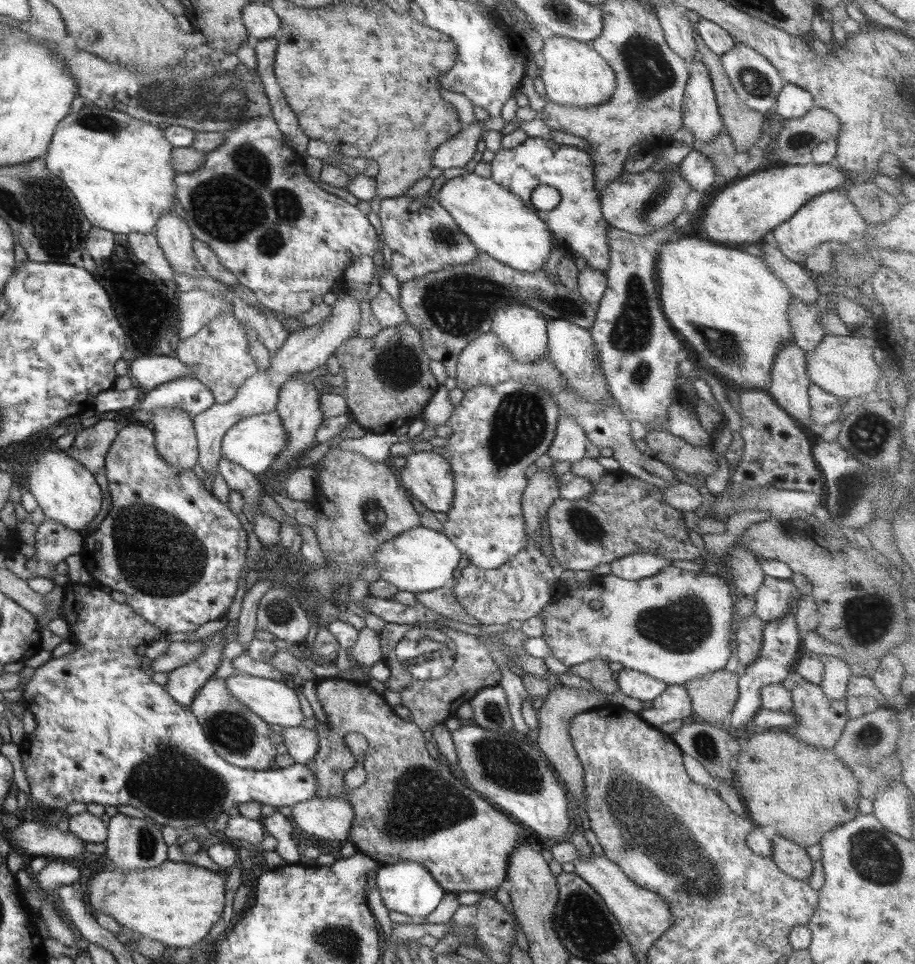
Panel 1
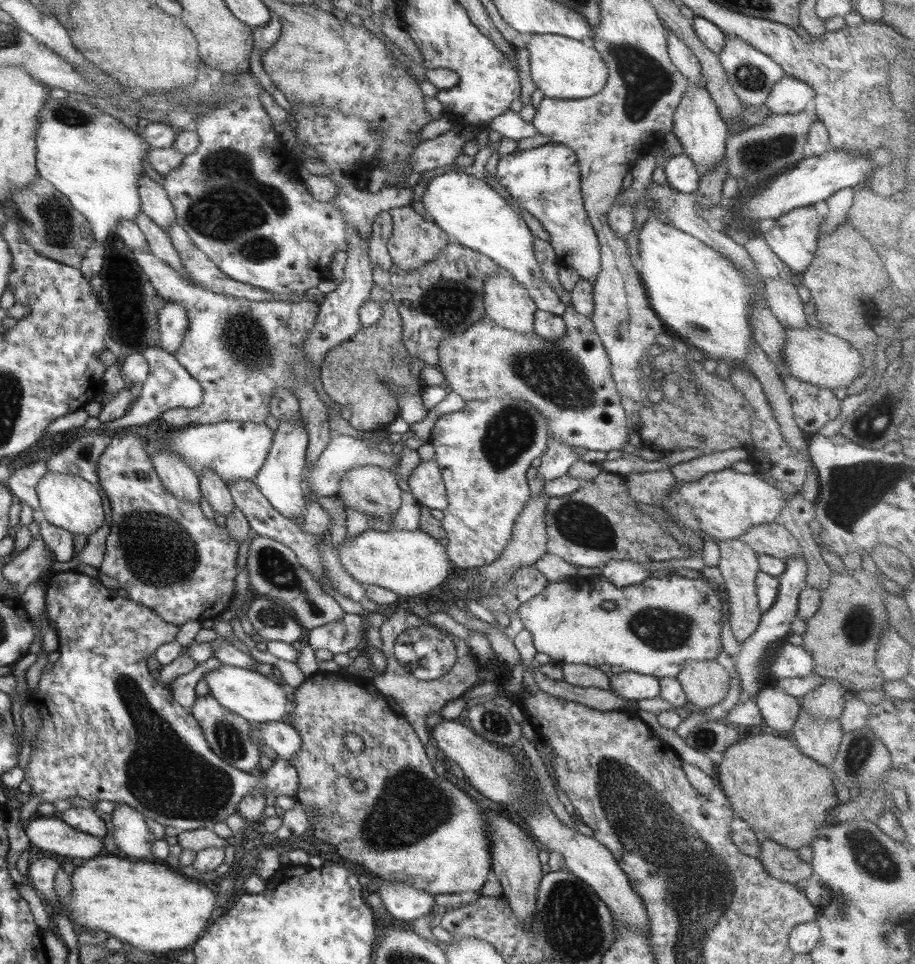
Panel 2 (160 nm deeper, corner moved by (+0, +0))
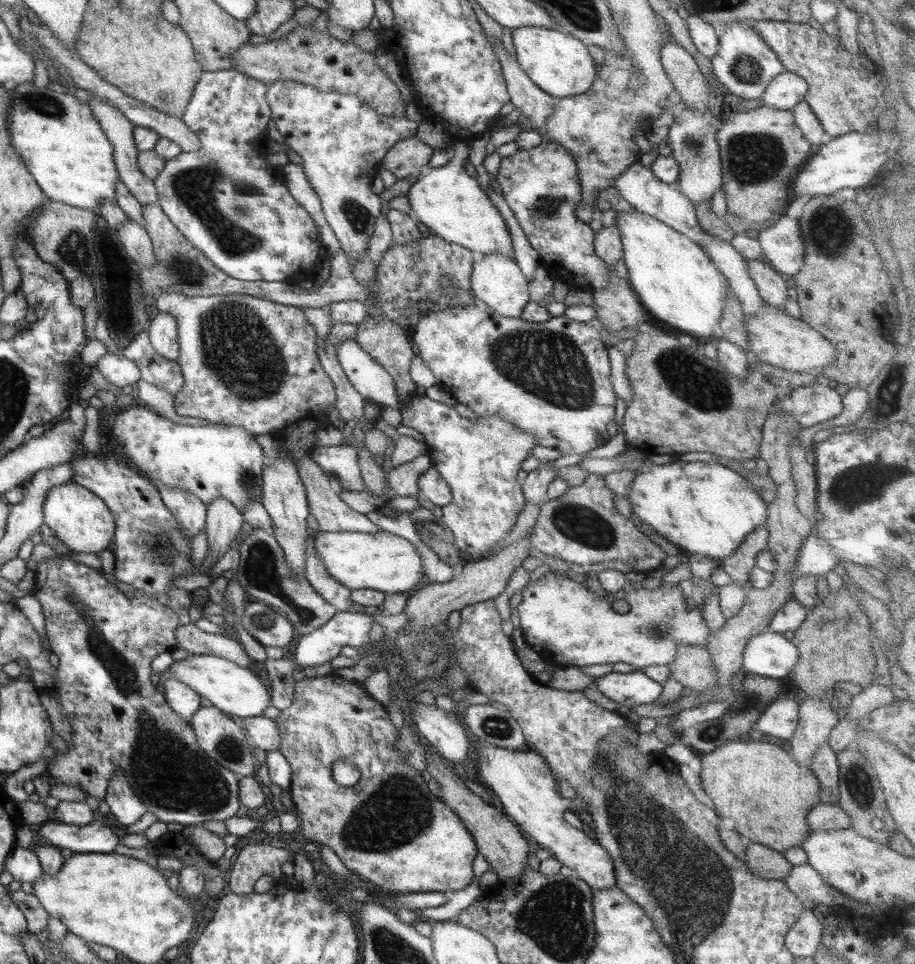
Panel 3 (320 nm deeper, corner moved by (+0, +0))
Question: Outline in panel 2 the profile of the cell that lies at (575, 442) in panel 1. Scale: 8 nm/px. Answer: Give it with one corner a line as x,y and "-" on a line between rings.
550,440
545,453
541,456
541,465
537,468
537,477
546,482
564,476
570,466
580,457
574,452
574,447

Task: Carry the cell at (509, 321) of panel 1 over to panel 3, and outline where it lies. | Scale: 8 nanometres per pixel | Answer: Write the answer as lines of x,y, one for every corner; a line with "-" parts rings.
498,253
485,254
480,262
473,264
470,277
471,290
478,300
488,304
500,316
520,318
529,299
529,281
524,276
516,260

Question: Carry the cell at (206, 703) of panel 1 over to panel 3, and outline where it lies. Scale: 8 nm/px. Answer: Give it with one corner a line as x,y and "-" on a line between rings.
210,706
210,708
201,707
194,716
192,716
190,725
196,735
198,746
210,756
210,758
213,758
220,766
231,770
239,780
242,777
253,777
254,760
250,752
252,744
231,716
227,716
227,714
214,706

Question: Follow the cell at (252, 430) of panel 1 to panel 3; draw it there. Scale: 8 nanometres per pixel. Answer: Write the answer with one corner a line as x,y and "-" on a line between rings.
134,403
119,410
111,428
116,442
120,444
122,456
149,478
153,483
162,483
170,488
179,488
191,492
204,504
210,504
221,496
242,512
249,500
260,500
262,496
264,453
263,448
256,442
256,434
250,434
243,428
230,425
209,424
192,426
178,424
159,415
152,408

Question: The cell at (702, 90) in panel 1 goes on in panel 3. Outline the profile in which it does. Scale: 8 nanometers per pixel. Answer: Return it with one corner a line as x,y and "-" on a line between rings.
681,105
677,108
674,122
668,131
667,142
672,149
671,155
681,169
677,182
678,189
695,206
702,201
711,200
723,187
721,156
717,143
717,132
721,127
720,119
720,117
716,119
711,111
700,114

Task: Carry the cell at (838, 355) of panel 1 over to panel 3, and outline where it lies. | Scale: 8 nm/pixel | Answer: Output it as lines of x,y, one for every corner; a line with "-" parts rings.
764,303
764,312
760,312
758,316
747,316
745,325
748,331
749,350
759,356
761,362
778,368
791,372
806,372
806,374
816,375
822,380
823,368
833,363
837,357
833,342
824,338
808,323
793,318
783,309
774,308
770,304

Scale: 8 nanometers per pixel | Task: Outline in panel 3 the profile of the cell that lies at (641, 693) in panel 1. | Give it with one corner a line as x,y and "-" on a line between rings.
641,671
628,674
612,672
595,680
594,686
603,696
620,705
618,713
628,721
637,719
632,707
638,704
651,704
663,691
663,685
650,679

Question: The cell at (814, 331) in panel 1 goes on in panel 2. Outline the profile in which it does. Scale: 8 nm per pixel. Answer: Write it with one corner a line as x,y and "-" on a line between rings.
763,277
765,300
772,313
785,328
801,329
810,327
804,313
804,305
793,284
783,280

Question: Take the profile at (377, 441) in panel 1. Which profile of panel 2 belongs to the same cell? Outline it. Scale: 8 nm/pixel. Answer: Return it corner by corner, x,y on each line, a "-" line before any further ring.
334,434
328,447
318,457
314,464
308,464
303,475
303,488
308,489
318,496
333,496
339,493
341,478
353,468
360,466
379,466
391,470
394,466
397,450
384,454
376,447
376,442
363,442
349,435

